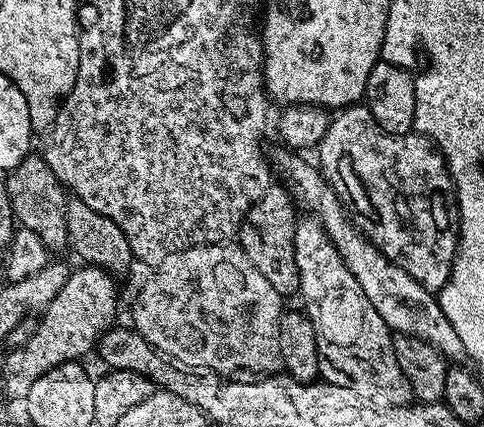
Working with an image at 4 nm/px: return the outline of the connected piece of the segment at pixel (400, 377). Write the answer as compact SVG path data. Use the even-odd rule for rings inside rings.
M315 217L304 218L297 222L294 233L294 257L300 278L298 295L299 298L304 298L303 310L314 325L316 344L320 354L320 375L323 382L350 389L354 393L358 393L358 397L362 397L373 407L409 406L413 402L414 396L410 389L410 381L406 381L392 348L393 332L383 323L377 310L370 305L369 298L359 288L353 273L350 273L346 265L343 264L338 249L331 243L320 220Z

